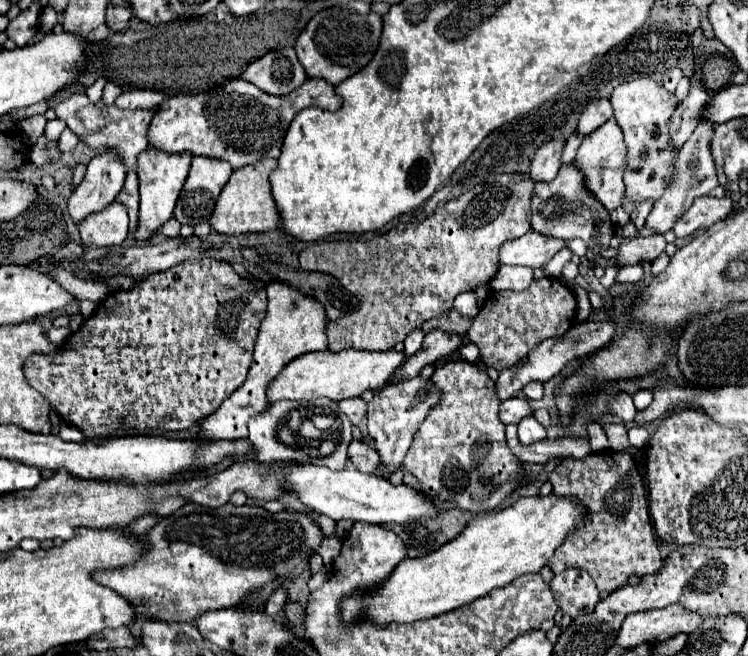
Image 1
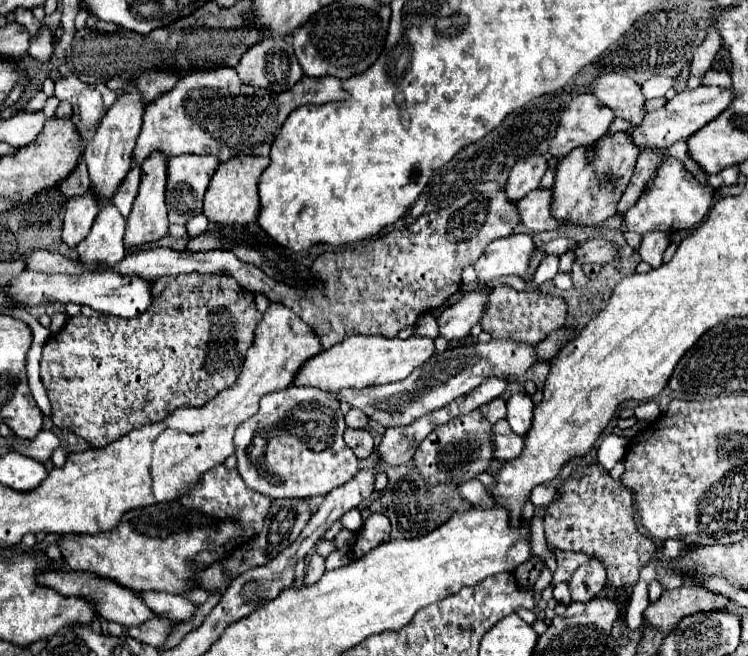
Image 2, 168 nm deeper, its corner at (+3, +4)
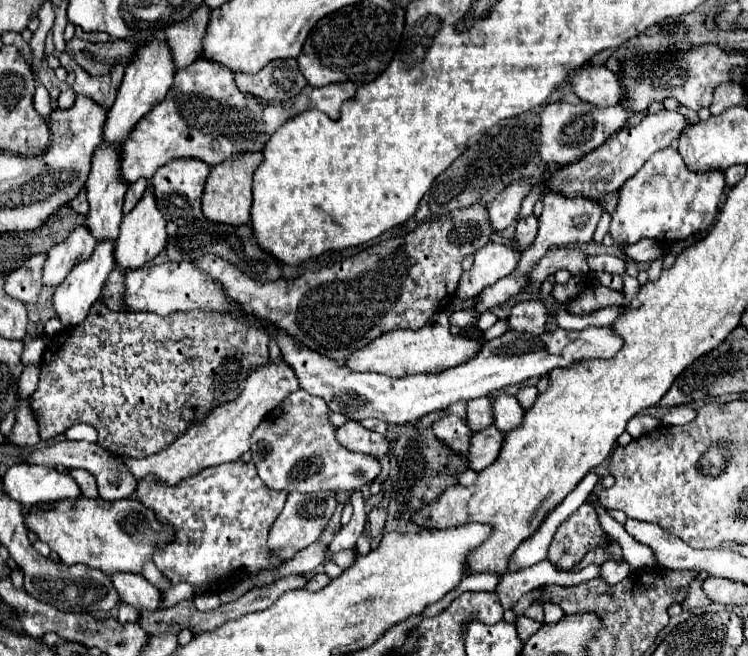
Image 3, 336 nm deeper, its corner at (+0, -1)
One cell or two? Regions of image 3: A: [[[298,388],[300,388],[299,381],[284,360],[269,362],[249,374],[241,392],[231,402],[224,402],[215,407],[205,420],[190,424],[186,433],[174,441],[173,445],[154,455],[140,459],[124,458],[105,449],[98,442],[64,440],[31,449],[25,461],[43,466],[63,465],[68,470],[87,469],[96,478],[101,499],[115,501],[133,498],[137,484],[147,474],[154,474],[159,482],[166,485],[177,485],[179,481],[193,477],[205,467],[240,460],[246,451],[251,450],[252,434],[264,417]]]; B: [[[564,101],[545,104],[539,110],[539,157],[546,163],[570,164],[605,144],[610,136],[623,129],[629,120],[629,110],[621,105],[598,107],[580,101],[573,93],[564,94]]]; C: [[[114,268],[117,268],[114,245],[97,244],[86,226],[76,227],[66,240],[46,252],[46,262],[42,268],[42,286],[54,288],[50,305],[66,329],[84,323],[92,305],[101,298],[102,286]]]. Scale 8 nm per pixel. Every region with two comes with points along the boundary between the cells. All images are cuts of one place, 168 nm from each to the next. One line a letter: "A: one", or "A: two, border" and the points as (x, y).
A: two, border (124, 458), (124, 463), (138, 482)
B: one
C: two, border (97, 244), (93, 248), (92, 254), (86, 260), (77, 264), (61, 283), (54, 288)

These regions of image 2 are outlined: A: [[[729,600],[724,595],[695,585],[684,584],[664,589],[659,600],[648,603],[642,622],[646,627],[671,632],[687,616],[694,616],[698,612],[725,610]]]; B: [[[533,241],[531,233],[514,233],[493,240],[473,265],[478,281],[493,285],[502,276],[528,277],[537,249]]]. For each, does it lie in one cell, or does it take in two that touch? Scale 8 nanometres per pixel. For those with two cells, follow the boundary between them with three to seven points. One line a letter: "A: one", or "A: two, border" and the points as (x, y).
A: one
B: one

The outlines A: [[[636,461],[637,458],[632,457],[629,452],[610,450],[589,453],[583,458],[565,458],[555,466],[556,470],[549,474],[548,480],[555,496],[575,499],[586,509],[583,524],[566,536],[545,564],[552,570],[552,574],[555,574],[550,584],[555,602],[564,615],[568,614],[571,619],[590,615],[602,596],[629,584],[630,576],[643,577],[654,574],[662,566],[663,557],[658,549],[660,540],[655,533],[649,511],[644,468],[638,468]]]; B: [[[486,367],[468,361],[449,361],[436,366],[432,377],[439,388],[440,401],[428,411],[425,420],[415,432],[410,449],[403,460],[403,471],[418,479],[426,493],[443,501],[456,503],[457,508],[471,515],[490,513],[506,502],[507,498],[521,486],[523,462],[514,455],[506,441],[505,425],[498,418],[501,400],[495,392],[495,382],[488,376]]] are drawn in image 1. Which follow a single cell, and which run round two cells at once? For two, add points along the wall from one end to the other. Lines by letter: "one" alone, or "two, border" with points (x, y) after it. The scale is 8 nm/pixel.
A: two, border (555, 575), (568, 567), (579, 567), (589, 574), (597, 590), (602, 595)
B: one

